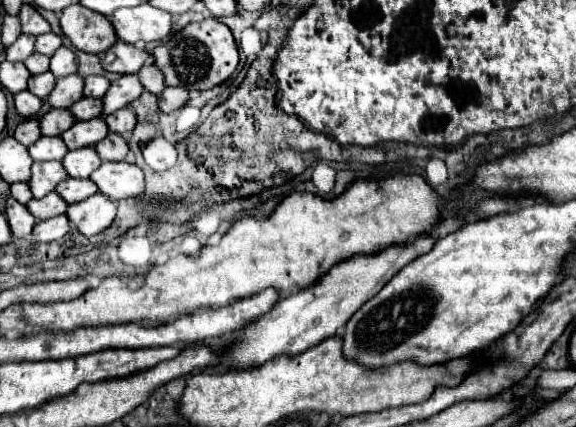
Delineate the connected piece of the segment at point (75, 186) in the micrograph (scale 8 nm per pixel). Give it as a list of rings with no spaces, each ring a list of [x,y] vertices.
[[[65,179],[65,181],[61,181],[61,185],[55,187],[55,193],[59,197],[63,197],[67,203],[79,203],[79,201],[85,201],[87,197],[95,195],[97,187],[89,179],[85,179],[85,181]]]

